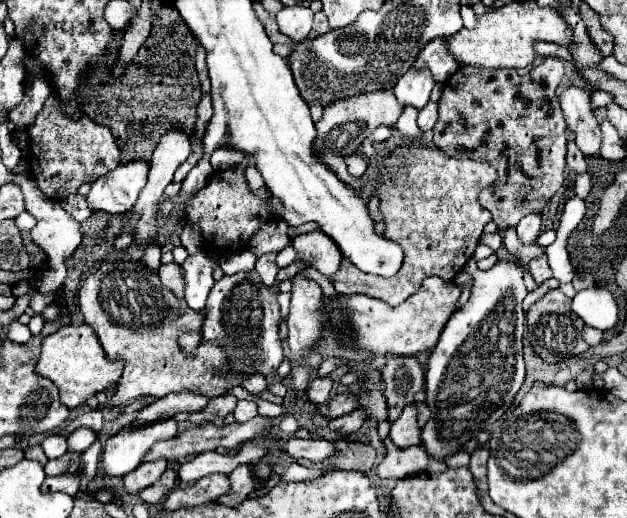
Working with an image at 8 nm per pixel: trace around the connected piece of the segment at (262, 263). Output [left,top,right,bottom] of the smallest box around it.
[256,252,278,284]

